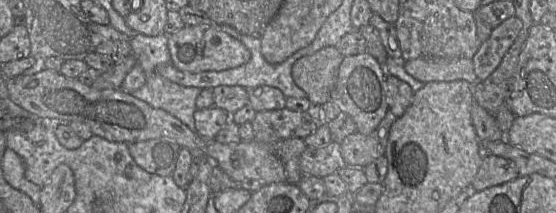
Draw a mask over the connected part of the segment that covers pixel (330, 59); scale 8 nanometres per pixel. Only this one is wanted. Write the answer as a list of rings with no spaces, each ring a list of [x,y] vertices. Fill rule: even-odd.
[[[335,46],[324,47],[298,59],[292,67],[295,84],[307,94],[310,102],[323,105],[331,100],[344,55]]]

